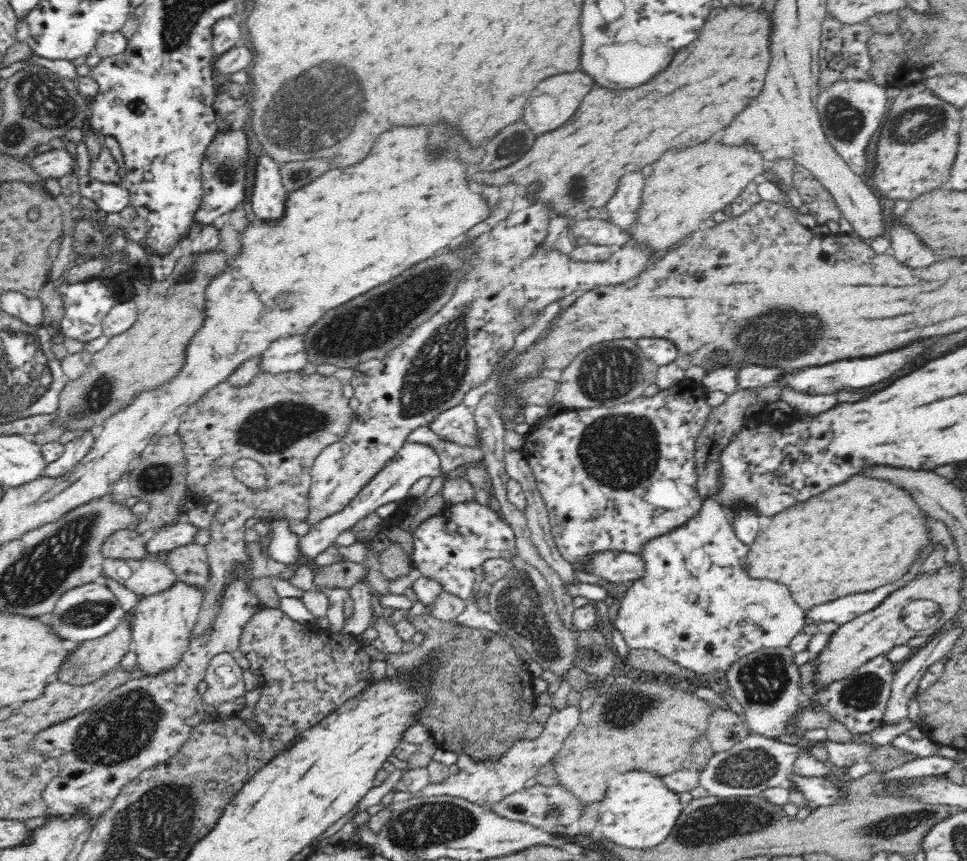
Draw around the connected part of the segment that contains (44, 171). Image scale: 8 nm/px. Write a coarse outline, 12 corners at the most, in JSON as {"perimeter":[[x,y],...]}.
{"perimeter":[[66,149],[28,160],[43,179],[60,178],[76,166]]}

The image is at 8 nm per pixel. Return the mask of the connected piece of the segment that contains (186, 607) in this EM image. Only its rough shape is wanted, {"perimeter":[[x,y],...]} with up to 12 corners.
{"perimeter":[[184,582],[132,616],[137,668],[156,675],[186,652],[203,591]]}

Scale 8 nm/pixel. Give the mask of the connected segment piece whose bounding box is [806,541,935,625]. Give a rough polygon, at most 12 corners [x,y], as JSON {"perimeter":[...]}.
{"perimeter":[[933,551],[920,552],[900,581],[877,590],[852,594],[806,611],[813,622],[844,624],[875,609],[884,598],[906,586]]}

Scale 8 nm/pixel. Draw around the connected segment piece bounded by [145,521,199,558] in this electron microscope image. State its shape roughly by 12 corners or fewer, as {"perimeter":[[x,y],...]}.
{"perimeter":[[183,521],[158,530],[146,557],[194,541],[199,528]]}

